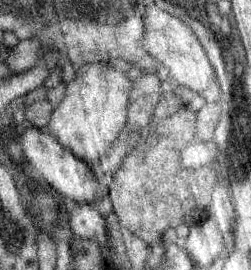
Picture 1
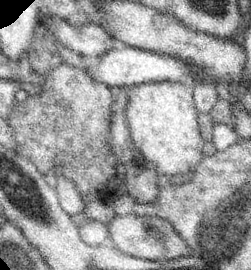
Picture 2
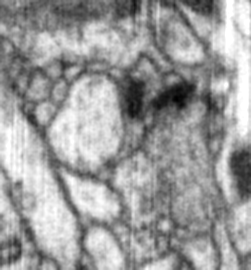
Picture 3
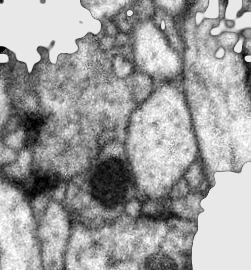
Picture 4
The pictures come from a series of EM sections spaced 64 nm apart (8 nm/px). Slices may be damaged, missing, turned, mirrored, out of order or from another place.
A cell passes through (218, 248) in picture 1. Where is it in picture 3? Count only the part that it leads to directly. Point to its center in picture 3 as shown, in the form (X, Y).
(200, 252)

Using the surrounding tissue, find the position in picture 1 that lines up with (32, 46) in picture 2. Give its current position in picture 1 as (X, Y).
(141, 263)

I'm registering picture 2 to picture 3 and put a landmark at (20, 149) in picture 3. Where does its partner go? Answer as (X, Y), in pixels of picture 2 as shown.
(198, 57)

